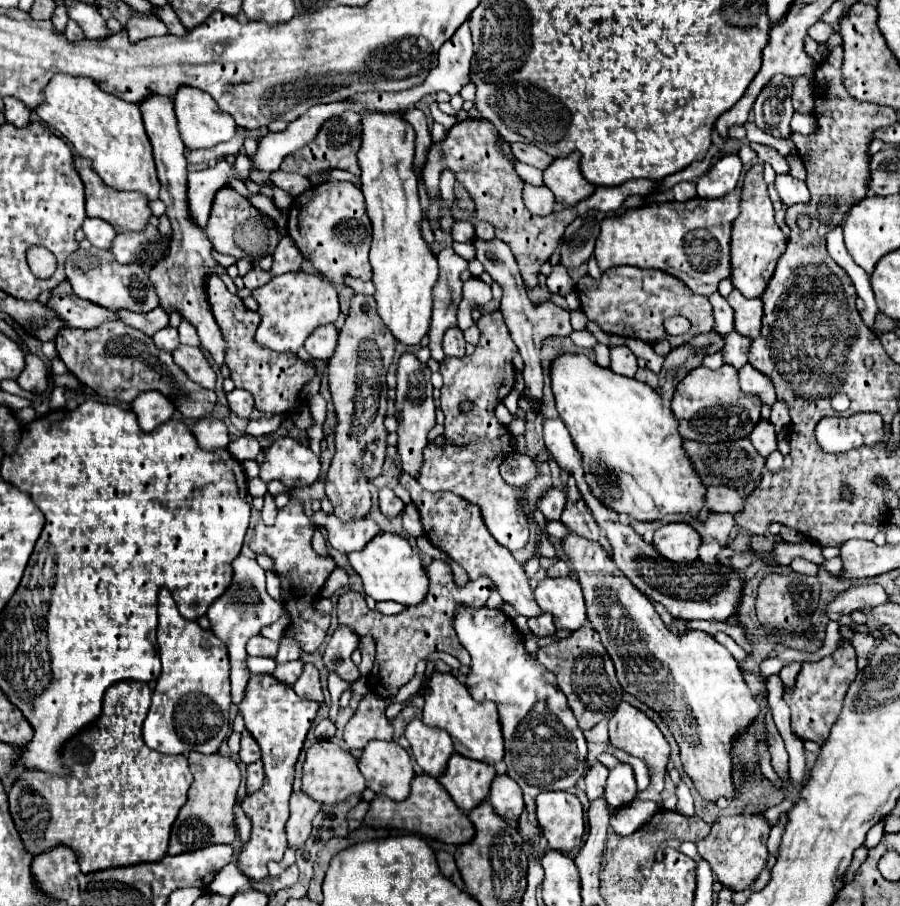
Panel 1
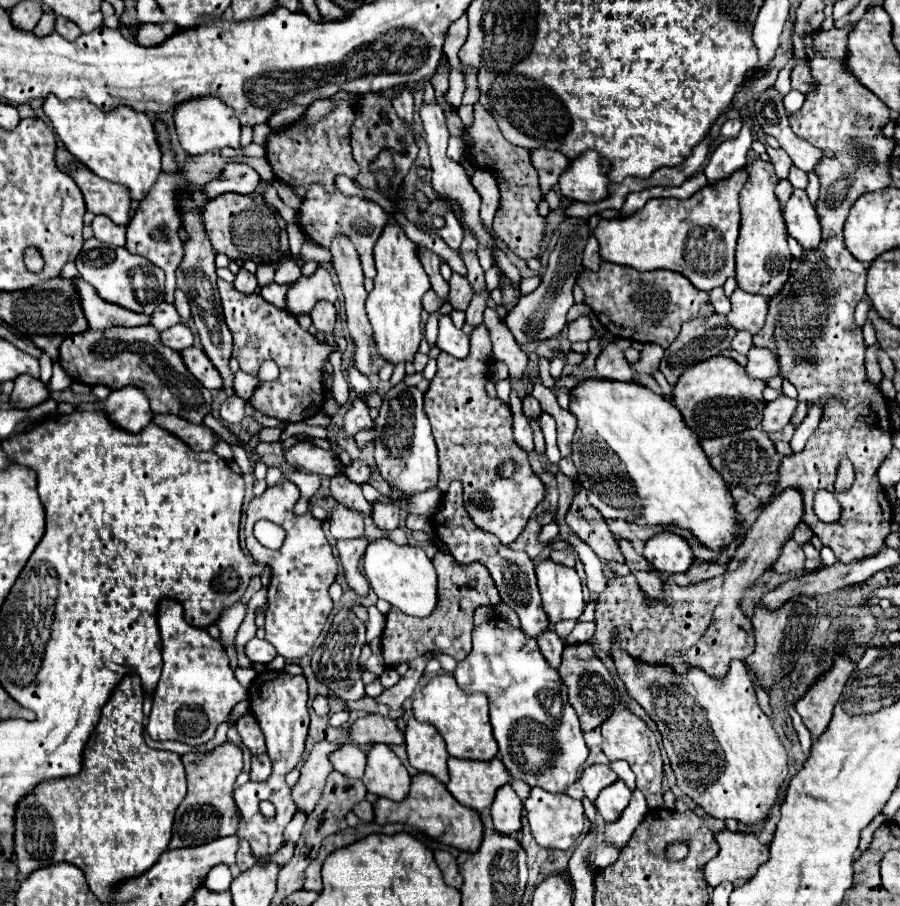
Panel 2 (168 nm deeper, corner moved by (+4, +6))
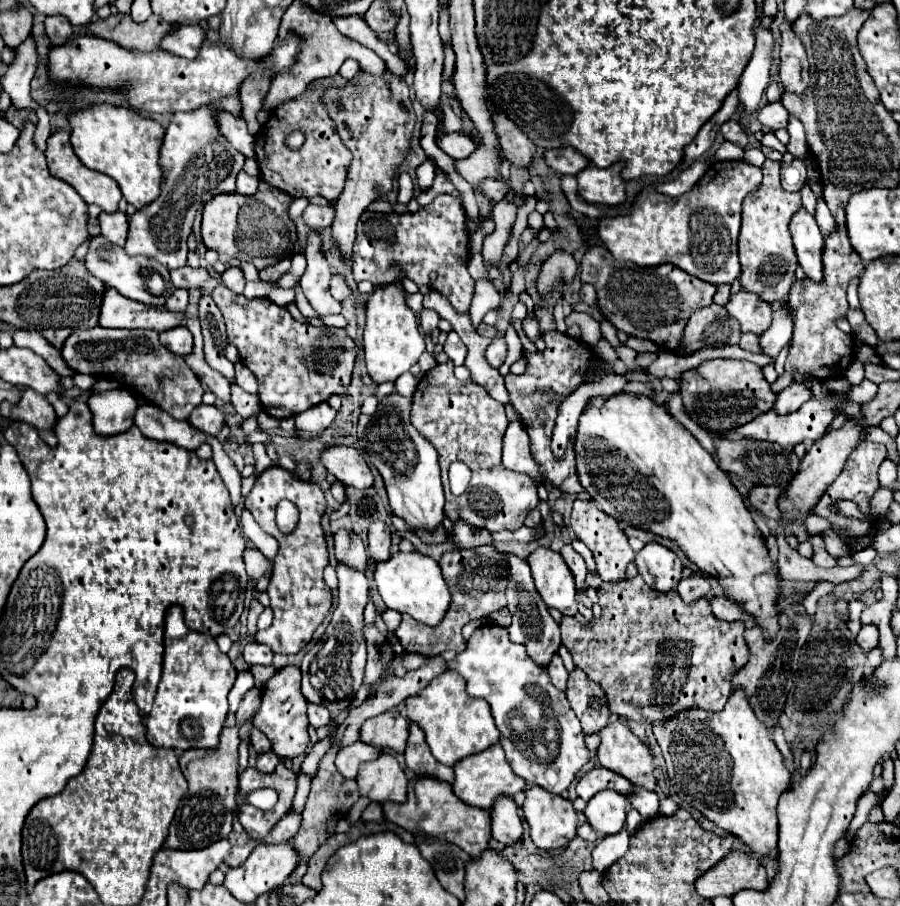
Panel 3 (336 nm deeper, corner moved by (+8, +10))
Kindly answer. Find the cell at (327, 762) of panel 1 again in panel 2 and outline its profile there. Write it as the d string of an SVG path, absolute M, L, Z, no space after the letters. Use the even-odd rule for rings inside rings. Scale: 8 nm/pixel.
M344 744L340 750L336 750L330 756L330 762L332 762L334 770L338 770L350 778L362 778L364 768L366 768L366 754L354 744Z

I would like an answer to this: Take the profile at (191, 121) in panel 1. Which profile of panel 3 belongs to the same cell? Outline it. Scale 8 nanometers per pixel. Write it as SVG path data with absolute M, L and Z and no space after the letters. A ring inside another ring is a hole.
M216 112L216 120L218 120L218 130L220 134L236 148L240 150L246 158L254 158L254 136L248 134L246 130L246 122L230 112Z

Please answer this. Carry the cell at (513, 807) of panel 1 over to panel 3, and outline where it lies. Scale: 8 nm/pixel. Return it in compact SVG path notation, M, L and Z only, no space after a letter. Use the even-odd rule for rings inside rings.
M498 796L494 806L490 808L492 818L492 838L500 844L508 846L520 840L522 836L522 820L518 816L518 806L514 804L512 796Z

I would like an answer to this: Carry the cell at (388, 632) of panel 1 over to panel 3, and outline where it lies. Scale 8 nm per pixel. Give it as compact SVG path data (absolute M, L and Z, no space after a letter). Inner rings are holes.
M482 546L482 548L466 550L466 552L458 552L458 550L444 552L440 560L440 568L442 568L446 584L450 584L452 604L448 612L444 614L442 622L436 626L416 622L414 618L402 614L402 622L394 634L406 652L420 652L424 656L438 656L444 650L462 652L466 648L462 626L474 618L490 616L492 612L506 606L506 598L504 598L506 560L502 552L498 552L494 546Z

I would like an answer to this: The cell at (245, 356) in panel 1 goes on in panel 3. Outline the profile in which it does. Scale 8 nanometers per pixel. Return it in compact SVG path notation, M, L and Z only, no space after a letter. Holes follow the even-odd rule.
M222 282L214 288L212 298L224 314L228 342L238 348L240 360L258 378L258 398L266 414L278 420L292 418L326 402L332 394L346 392L356 358L356 344L344 328L324 330L302 324L294 320L284 306L278 306L268 298L250 300L242 294L234 294Z

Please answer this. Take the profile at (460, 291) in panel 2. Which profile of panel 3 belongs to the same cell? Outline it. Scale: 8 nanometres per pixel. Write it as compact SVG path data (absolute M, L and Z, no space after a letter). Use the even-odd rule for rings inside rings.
M438 196L432 204L422 206L416 214L404 212L404 214L380 214L380 212L370 212L364 210L360 220L358 220L358 236L356 236L356 250L354 250L354 280L362 282L368 280L374 286L382 286L388 282L394 282L404 274L406 278L414 280L418 287L430 285L436 290L440 290L450 304L458 312L466 312L470 306L470 298L474 292L474 280L470 278L466 270L466 262L469 260L468 230L466 230L466 216L462 210L462 204L452 198L452 196ZM434 271L438 274L438 280L432 282L429 274Z

